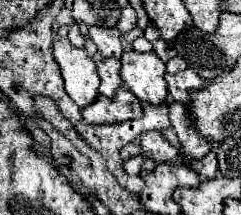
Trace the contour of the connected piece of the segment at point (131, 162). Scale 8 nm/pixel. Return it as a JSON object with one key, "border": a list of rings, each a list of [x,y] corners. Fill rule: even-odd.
{"border":[[[136,156],[136,158],[128,158],[124,166],[126,166],[126,170],[128,170],[130,174],[140,174],[146,166],[150,166],[150,168],[152,168],[154,164],[152,164],[150,160],[146,160],[144,156]]]}

